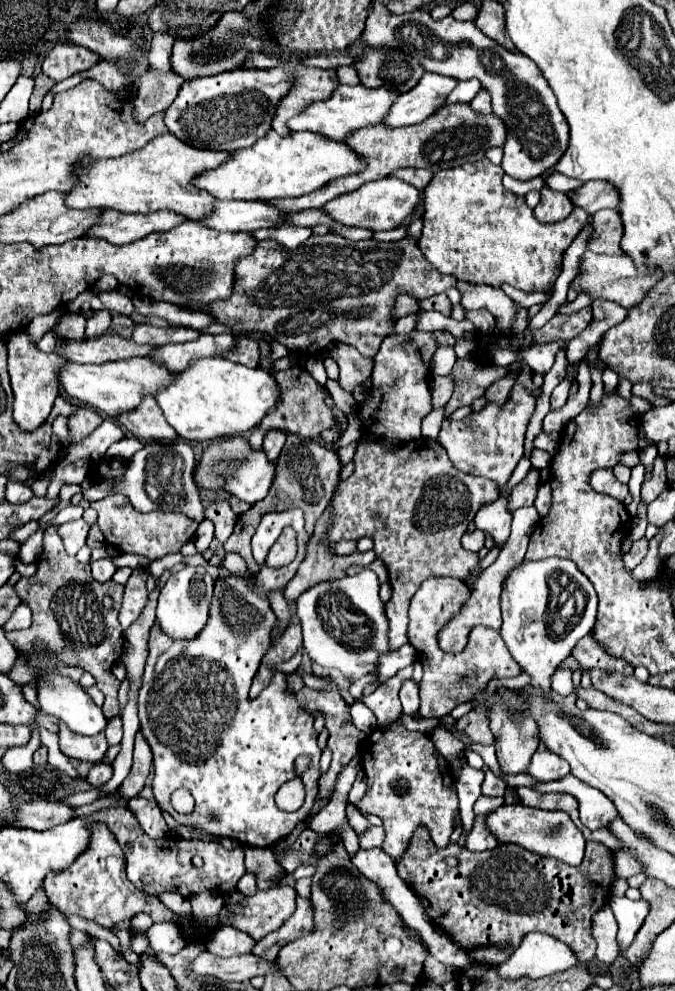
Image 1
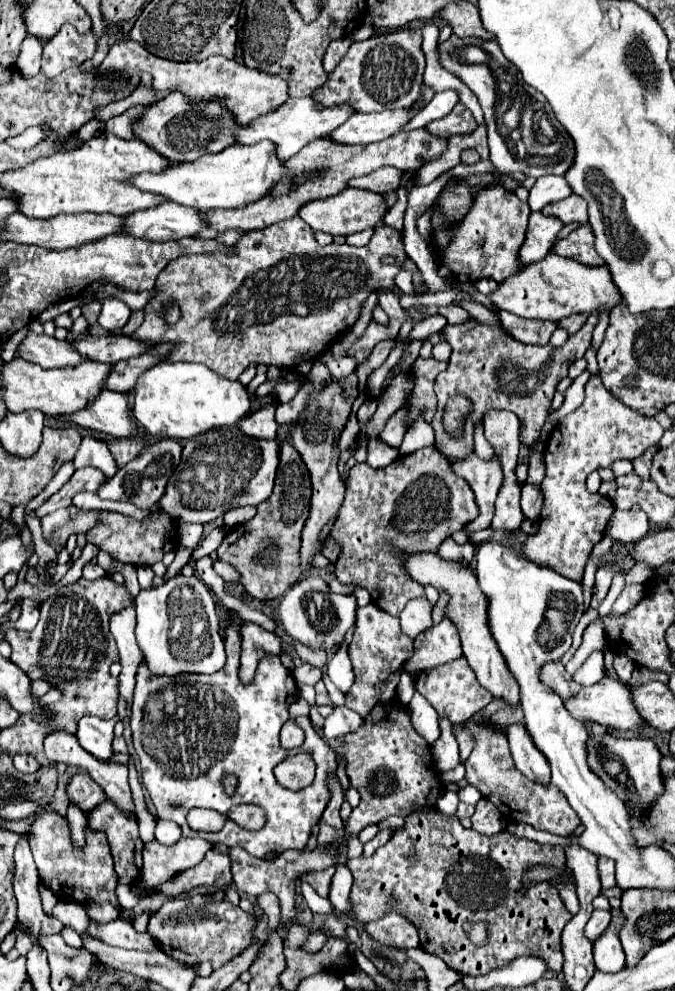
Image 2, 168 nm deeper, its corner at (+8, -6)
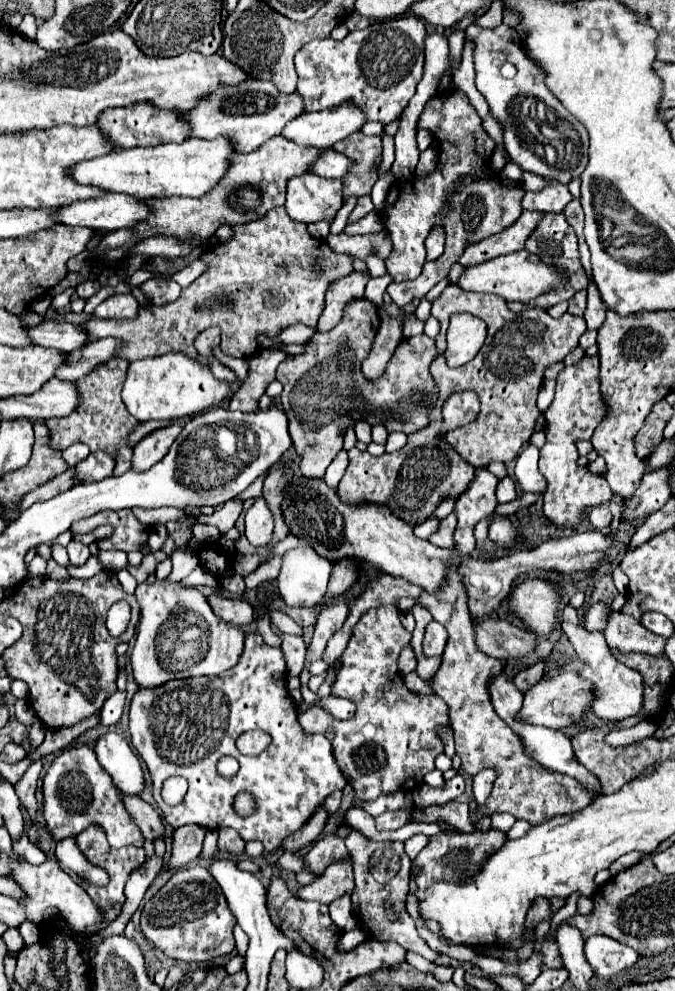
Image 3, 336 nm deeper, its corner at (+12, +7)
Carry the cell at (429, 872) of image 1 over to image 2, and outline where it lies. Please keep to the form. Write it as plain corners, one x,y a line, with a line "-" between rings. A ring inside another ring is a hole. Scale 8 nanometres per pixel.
438,809
416,811
406,817
406,827
394,831
394,837
380,847
372,857
348,859
348,869
352,871
354,883
350,891
352,909
346,913
348,917
368,923
368,919
378,919
384,911
396,911
410,919
420,933
420,947
426,953
440,957
452,971
462,975
486,975
488,971
500,969
508,965
512,959
524,955
536,955
548,963
548,971
560,973
564,957
560,953
560,933
572,913
564,907
558,897
558,891
548,883
540,883
530,887
524,895
518,895
518,885
528,867
536,863
554,863
554,867
564,865
564,853
560,845
540,845
530,839
516,837
508,831
500,835
480,835
478,831
466,829
460,825
456,815
444,815
-
462,923
488,923
488,945
476,947
468,943
468,937
462,931

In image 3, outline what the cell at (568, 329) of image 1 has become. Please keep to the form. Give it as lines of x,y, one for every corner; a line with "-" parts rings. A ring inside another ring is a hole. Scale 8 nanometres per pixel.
580,290
576,292
572,298
570,298
570,308
568,312
570,314
576,314
576,316
582,316
586,310
586,290

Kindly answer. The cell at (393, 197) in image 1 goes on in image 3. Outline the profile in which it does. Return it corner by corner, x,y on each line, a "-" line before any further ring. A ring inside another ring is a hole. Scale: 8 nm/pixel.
306,174
292,178
286,190
286,212
298,222
332,220
342,208
342,180

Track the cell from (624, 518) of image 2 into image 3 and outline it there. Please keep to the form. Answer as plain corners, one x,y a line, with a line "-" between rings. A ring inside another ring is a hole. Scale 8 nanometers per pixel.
596,506
596,508
588,510
586,518
588,518
590,524
592,524
594,528
598,528
598,530
608,528
608,526
614,522
614,516
612,516
612,512
608,510
608,506

